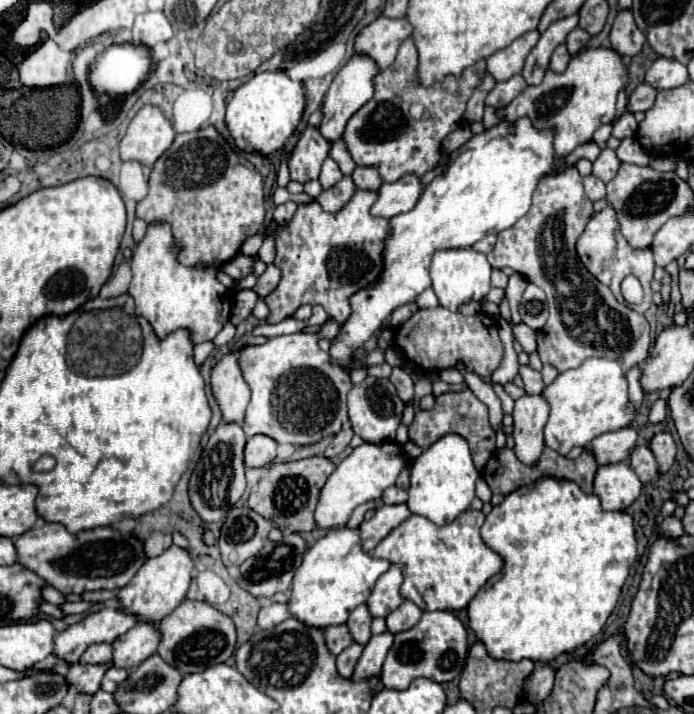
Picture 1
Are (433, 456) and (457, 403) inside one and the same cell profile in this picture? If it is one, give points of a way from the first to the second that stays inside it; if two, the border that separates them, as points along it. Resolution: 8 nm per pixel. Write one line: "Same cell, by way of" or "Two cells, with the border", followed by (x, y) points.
Two cells, with the border (424, 451), (429, 446), (435, 444), (439, 438), (445, 436), (445, 434), (459, 434), (459, 436), (462, 436), (467, 441), (475, 468), (480, 473)

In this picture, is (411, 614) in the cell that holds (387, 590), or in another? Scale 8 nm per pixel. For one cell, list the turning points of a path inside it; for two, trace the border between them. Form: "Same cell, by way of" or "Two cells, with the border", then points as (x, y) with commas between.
Two cells, with the border (386, 619), (387, 616), (391, 614), (391, 612), (393, 612), (393, 610), (396, 610), (404, 602), (404, 600)

